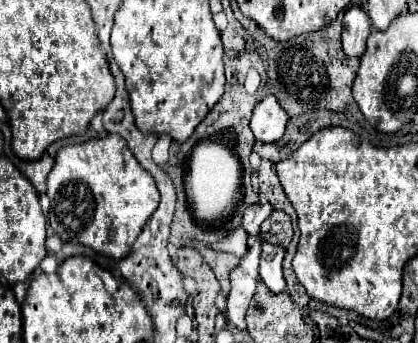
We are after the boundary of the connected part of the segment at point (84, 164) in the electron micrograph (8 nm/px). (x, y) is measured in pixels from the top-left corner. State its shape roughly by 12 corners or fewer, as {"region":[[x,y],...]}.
{"region":[[115,134],[63,146],[49,224],[115,260],[159,204]]}

